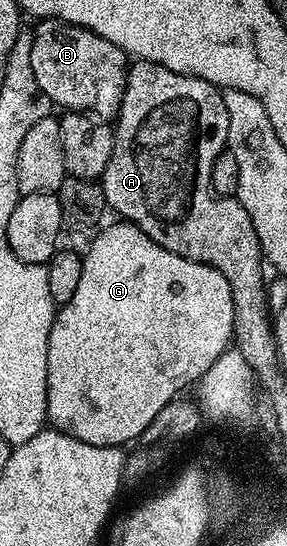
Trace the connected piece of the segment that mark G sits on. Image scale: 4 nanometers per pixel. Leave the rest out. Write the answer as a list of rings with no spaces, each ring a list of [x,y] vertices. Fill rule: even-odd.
[[[123,219],[117,220],[117,225],[108,225],[88,245],[88,250],[83,250],[84,266],[82,279],[74,290],[71,299],[56,310],[56,317],[50,327],[50,343],[48,344],[48,416],[51,428],[60,433],[70,435],[82,443],[91,445],[127,446],[127,441],[140,439],[143,432],[150,426],[151,421],[167,404],[176,400],[180,392],[187,385],[195,386],[204,373],[229,348],[234,337],[236,316],[234,303],[230,295],[230,283],[217,269],[203,265],[197,261],[186,259],[174,251],[166,251],[154,239],[150,239],[139,227]]]

